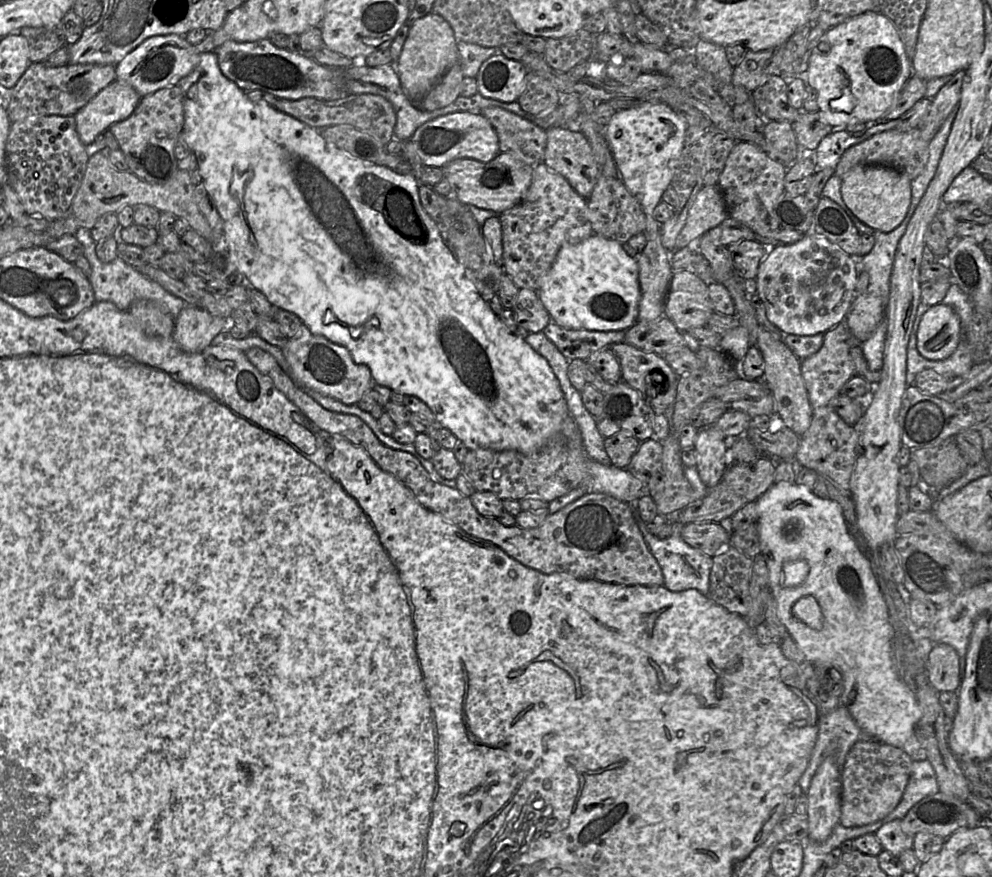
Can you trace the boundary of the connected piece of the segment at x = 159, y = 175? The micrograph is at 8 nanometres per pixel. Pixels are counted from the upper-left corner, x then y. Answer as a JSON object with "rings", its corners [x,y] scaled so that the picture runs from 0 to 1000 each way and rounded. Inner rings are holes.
{"rings":[[[180,97],[170,98],[142,112],[135,128],[109,147],[124,173],[130,195],[155,210],[170,205],[179,194],[175,169],[185,147],[185,111]]]}

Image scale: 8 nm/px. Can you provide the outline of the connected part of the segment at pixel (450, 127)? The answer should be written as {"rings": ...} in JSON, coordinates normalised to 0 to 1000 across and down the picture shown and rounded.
{"rings":[[[458,128],[441,133],[424,143],[413,161],[427,189],[442,192],[463,180],[493,185],[504,174],[500,149],[485,129]]]}

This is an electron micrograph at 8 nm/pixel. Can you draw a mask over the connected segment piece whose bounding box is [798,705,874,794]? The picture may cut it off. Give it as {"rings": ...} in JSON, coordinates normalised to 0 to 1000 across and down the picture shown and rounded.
{"rings":[[[847,804],[835,814],[827,815],[825,839],[817,868],[804,891],[808,903],[814,904],[823,878],[833,864],[841,863],[848,878],[856,855],[866,844],[881,843],[866,830],[853,806]]]}

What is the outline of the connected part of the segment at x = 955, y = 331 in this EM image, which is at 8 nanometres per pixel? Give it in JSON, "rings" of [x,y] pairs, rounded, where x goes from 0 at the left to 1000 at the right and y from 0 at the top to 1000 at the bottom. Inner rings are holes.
{"rings":[[[951,347],[936,350],[924,376],[924,399],[935,410],[956,408],[970,385],[970,373],[962,353]]]}

